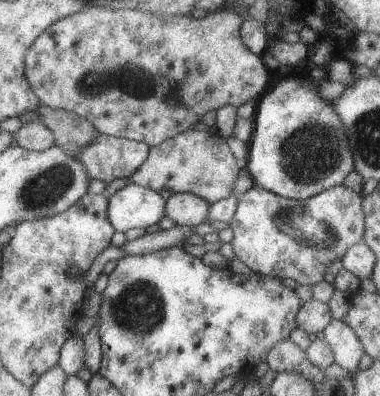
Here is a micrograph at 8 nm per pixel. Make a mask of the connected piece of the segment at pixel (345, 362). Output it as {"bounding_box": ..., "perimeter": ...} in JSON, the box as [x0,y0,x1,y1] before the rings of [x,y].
{"bounding_box":[322,319,364,372],"perimeter":[[[331,319],[322,332],[323,340],[330,346],[334,363],[349,372],[357,370],[364,350],[355,332],[343,320],[335,319]]]}

